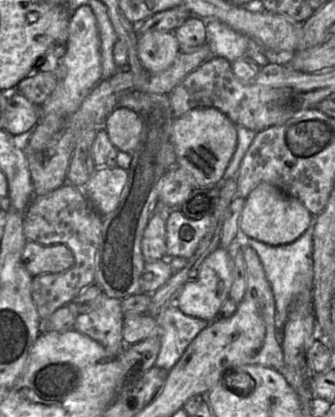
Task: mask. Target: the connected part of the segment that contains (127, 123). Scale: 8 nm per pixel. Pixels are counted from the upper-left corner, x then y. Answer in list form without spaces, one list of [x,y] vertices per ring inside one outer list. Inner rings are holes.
[[[116,107],[106,118],[104,129],[119,151],[132,155],[140,143],[142,121],[133,110]]]

